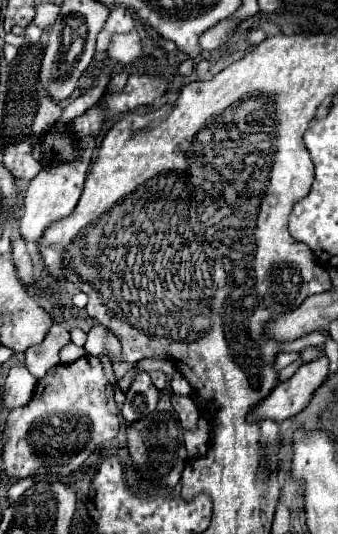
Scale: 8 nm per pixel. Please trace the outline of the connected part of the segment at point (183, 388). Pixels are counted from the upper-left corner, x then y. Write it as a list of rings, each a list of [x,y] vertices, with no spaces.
[[[175,373],[171,379],[171,389],[175,395],[183,395],[183,397],[193,397],[193,389],[189,385],[189,381],[185,381],[185,377],[181,373]]]

